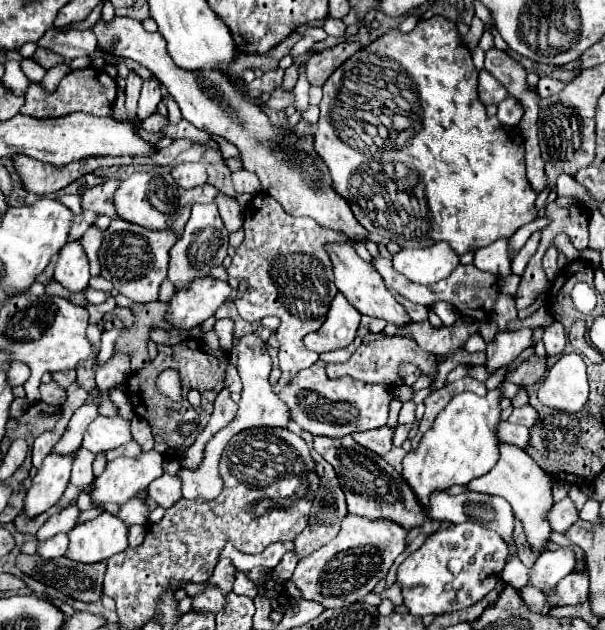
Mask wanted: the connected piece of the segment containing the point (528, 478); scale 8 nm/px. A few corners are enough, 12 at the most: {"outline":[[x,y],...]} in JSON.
{"outline":[[523,449],[499,461],[469,491],[513,507],[533,549],[551,535],[553,479]]}

